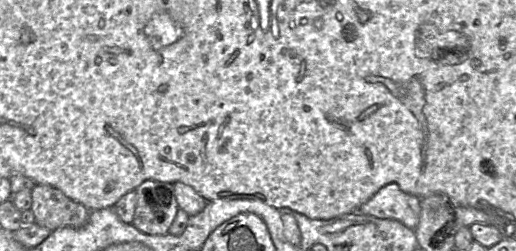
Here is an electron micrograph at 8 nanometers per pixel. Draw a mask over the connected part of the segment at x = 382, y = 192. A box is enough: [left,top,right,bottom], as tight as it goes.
[358,183,420,230]

